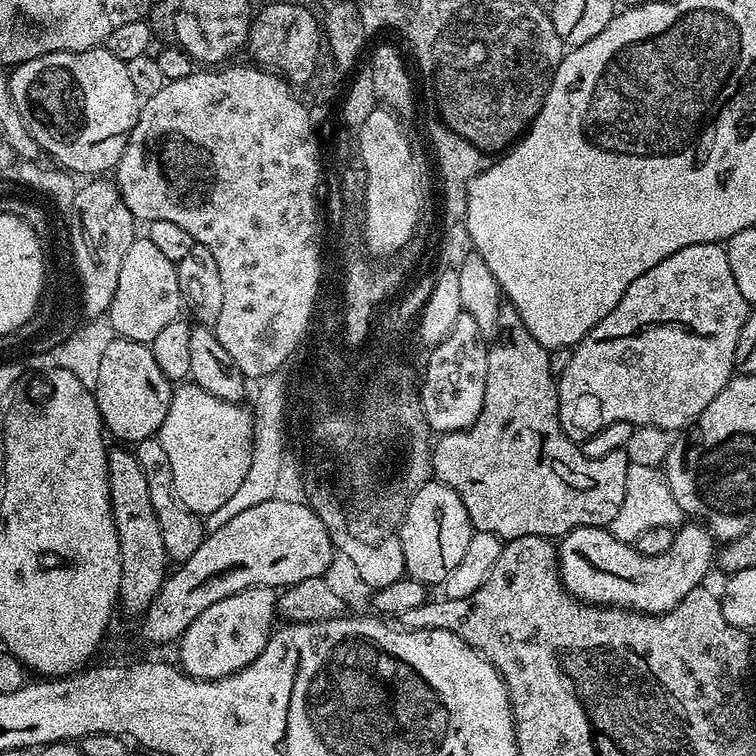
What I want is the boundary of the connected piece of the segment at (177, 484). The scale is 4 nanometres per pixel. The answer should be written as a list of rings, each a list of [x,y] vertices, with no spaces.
[[[191,382],[179,385],[172,394],[170,410],[157,432],[171,468],[172,490],[184,508],[199,516],[207,516],[227,502],[242,485],[251,464],[252,416],[243,405],[214,398]]]

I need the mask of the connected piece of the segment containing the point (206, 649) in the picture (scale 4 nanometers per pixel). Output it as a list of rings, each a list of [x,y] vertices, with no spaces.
[[[247,588],[230,598],[222,598],[222,602],[214,602],[214,606],[206,606],[184,635],[178,641],[180,647],[180,660],[178,664],[188,675],[198,678],[199,680],[220,680],[224,676],[232,676],[236,672],[241,672],[268,644],[268,638],[274,631],[272,619],[278,616],[278,596],[270,588]]]

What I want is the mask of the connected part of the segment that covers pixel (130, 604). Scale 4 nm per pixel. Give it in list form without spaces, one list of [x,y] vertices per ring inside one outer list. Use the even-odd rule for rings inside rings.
[[[124,446],[116,447],[120,448],[108,448],[108,485],[114,530],[118,530],[118,550],[122,562],[119,603],[128,612],[143,614],[159,594],[170,568],[170,561],[166,546],[162,546],[162,530],[158,530],[154,506],[150,506],[150,489],[146,486],[146,474],[142,474],[142,466],[138,466],[135,451]]]

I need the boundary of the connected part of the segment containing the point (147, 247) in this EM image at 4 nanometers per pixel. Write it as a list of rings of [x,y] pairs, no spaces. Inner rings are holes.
[[[147,238],[134,239],[123,259],[117,290],[106,313],[106,320],[112,323],[112,328],[116,331],[113,333],[126,340],[151,345],[160,331],[181,315],[180,308],[182,312],[176,264],[170,262],[170,258],[165,258],[155,248],[154,242]]]

